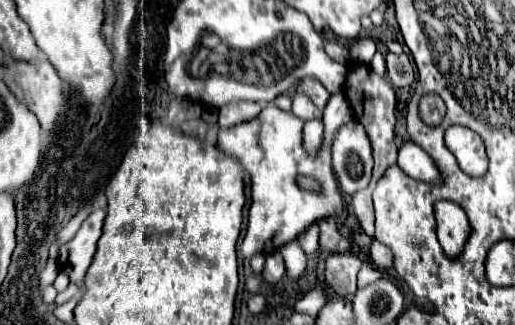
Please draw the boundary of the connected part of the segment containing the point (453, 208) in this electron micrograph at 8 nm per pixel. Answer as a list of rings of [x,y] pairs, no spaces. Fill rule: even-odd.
[[[449,200],[437,202],[435,218],[437,218],[437,234],[441,238],[441,248],[445,256],[451,254],[451,258],[457,258],[463,252],[465,242],[471,234],[471,224],[465,210]]]

